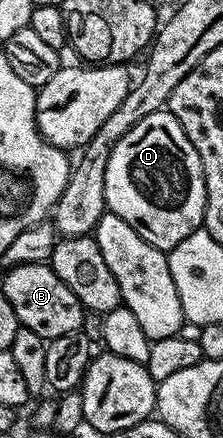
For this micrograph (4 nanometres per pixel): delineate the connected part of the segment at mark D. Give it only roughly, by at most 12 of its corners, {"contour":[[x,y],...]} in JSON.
{"contour":[[137,121],[105,165],[107,211],[171,251],[203,227],[181,121]]}

